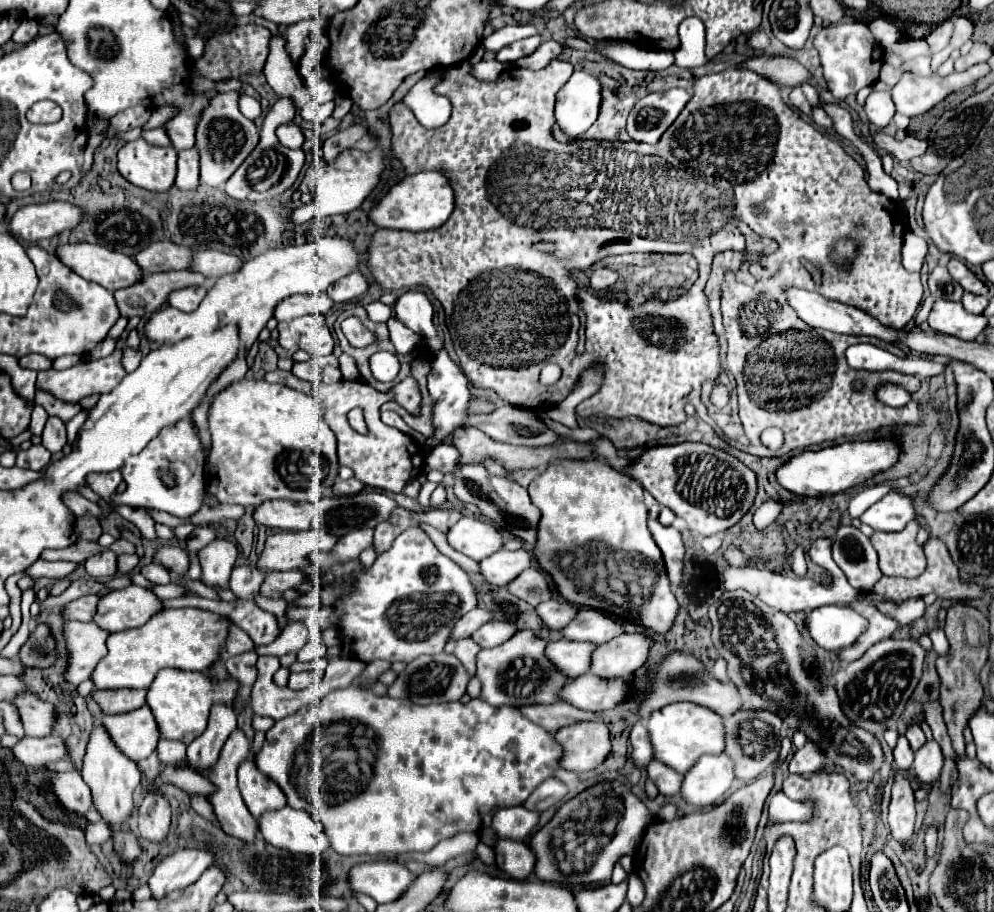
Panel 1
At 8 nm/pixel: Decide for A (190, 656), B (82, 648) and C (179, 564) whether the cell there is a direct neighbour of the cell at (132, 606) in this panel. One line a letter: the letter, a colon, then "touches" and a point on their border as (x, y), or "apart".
A: touches (140, 625)
B: touches (101, 627)
C: apart

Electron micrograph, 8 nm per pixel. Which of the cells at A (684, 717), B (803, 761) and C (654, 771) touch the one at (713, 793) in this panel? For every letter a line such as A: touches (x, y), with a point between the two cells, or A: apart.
A: touches (700, 757)
B: apart
C: touches (681, 786)

